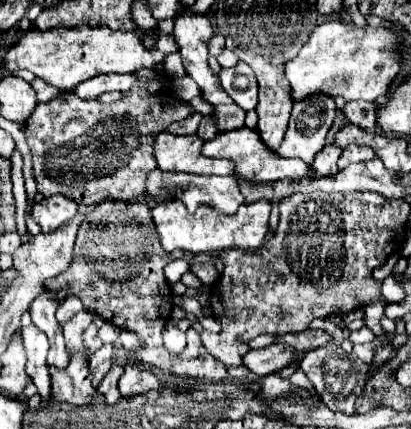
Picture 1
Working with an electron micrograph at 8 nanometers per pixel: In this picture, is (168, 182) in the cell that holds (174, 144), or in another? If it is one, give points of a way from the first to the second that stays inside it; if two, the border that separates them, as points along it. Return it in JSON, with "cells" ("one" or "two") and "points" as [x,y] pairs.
{"cells":"two","points":[[157,166],[159,167],[159,170],[165,172],[189,173],[205,176],[228,176],[233,174]]}

